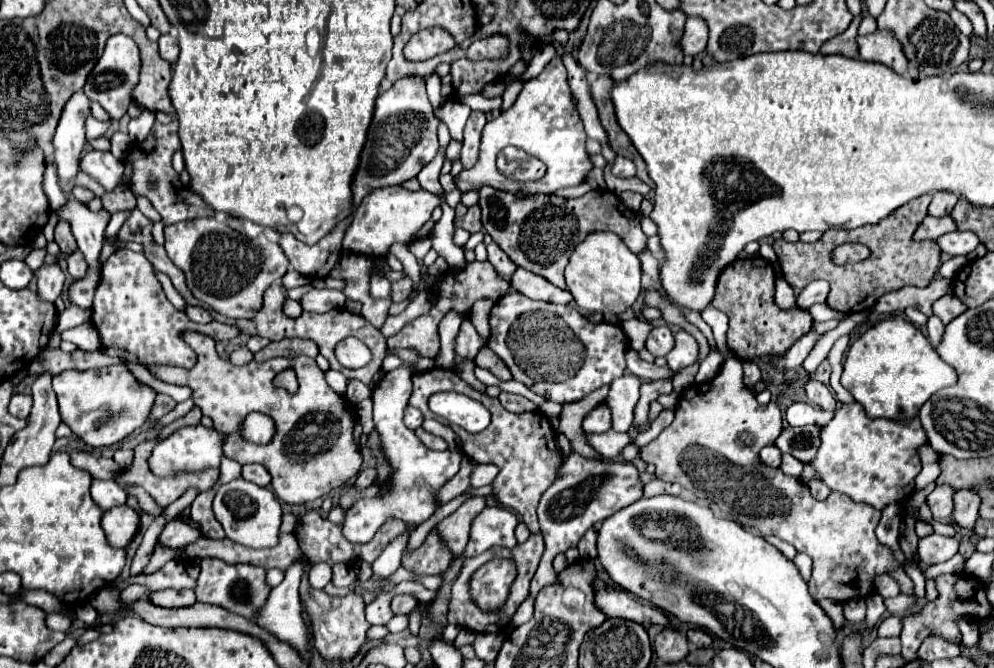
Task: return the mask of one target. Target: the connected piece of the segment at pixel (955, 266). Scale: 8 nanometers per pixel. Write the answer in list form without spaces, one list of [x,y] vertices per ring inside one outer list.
[[[955,256],[941,264],[939,272],[942,277],[953,280],[968,263],[965,256]]]

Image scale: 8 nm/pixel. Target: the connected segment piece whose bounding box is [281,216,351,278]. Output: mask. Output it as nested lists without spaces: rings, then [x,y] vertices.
[[[351,216],[339,222],[335,230],[315,246],[307,246],[291,234],[283,234],[281,248],[297,272],[301,272],[307,278],[325,278],[341,258],[341,250],[343,250],[341,240],[349,222]]]

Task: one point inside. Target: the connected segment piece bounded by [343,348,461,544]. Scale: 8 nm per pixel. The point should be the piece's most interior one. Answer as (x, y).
(418, 472)

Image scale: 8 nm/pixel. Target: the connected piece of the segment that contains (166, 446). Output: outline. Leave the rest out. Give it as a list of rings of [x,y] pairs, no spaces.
[[[199,424],[199,426],[181,428],[175,434],[171,434],[169,438],[161,440],[149,458],[149,466],[151,466],[151,472],[157,476],[171,476],[177,472],[219,468],[221,458],[223,458],[223,434]]]

